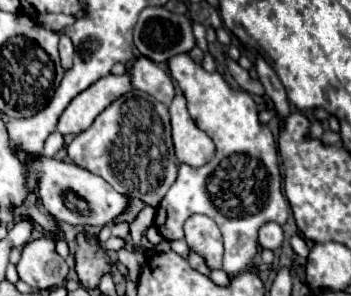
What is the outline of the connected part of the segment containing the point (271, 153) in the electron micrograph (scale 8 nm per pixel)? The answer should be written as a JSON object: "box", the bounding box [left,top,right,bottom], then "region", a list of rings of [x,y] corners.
{"box":[154,54,290,278],"region":[[[188,54],[174,56],[174,58],[170,58],[168,64],[170,64],[172,78],[178,82],[178,86],[182,88],[182,92],[186,96],[188,112],[190,112],[194,124],[214,140],[216,156],[200,168],[190,168],[188,164],[180,164],[176,182],[170,186],[164,200],[156,208],[154,226],[158,228],[158,232],[166,240],[182,240],[184,238],[182,226],[192,214],[210,216],[218,224],[218,228],[222,232],[222,240],[224,240],[224,266],[222,266],[222,270],[232,278],[232,276],[244,272],[248,268],[248,264],[252,262],[252,258],[256,256],[258,230],[266,222],[276,222],[280,226],[284,226],[288,220],[288,214],[290,214],[288,202],[282,194],[282,176],[280,176],[280,168],[278,168],[276,142],[274,142],[274,136],[268,130],[268,126],[258,122],[256,102],[252,100],[252,96],[248,92],[230,88],[230,84],[218,72],[206,72]]]}

